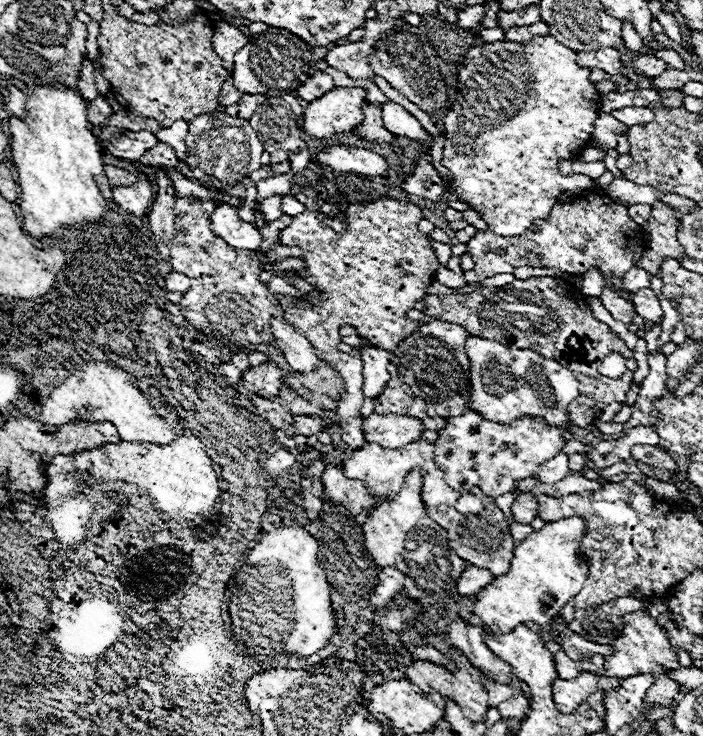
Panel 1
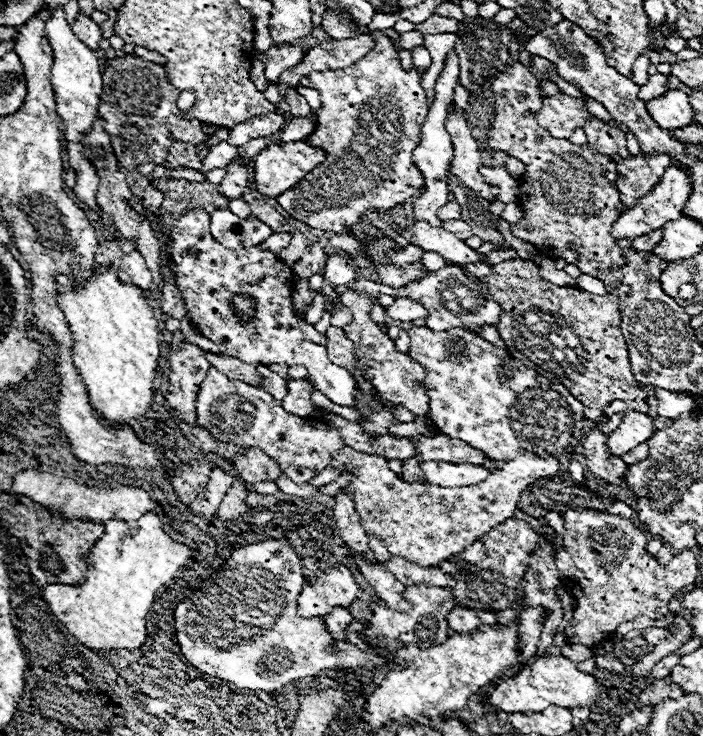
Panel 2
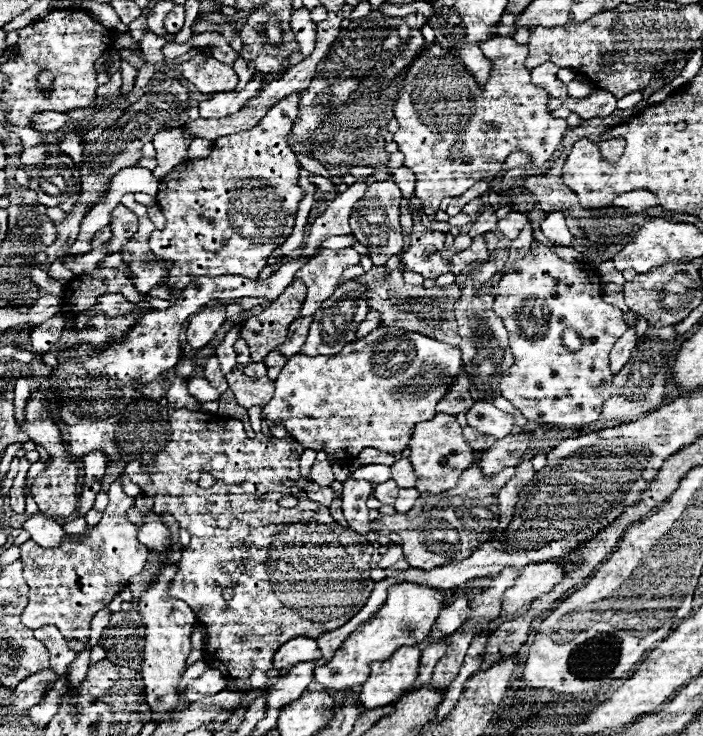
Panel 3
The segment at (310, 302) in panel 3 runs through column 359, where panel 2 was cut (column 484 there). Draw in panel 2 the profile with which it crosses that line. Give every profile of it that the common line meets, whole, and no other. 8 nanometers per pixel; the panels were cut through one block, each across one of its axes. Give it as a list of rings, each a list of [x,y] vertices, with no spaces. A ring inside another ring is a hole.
[[[414,222],[412,224],[412,242],[426,252],[438,252],[446,262],[466,266],[466,264],[484,264],[486,254],[478,254],[466,242],[458,240],[452,232],[444,228],[430,226],[428,222]]]

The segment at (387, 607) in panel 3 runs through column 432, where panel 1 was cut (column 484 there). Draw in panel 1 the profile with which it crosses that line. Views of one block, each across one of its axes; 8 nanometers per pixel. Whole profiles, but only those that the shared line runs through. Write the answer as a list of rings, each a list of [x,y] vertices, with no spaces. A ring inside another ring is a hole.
[[[582,516],[548,522],[542,530],[532,532],[514,548],[508,574],[494,578],[494,582],[478,594],[472,624],[490,626],[494,632],[510,632],[522,622],[548,624],[562,606],[582,590],[588,578],[588,562],[578,554],[584,536],[586,518]]]

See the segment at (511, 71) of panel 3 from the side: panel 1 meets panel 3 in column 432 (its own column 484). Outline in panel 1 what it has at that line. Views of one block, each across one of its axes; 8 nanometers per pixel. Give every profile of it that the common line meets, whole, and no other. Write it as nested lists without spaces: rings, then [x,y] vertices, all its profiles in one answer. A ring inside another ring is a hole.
[[[550,34],[536,36],[526,44],[486,42],[472,48],[458,64],[456,100],[444,118],[446,142],[442,164],[454,174],[454,192],[462,198],[462,202],[476,206],[496,234],[520,236],[536,218],[546,218],[552,212],[552,206],[564,190],[582,194],[582,190],[592,186],[588,176],[566,176],[558,168],[560,160],[574,160],[588,146],[594,120],[600,112],[600,92],[588,80],[588,76],[588,68],[576,64],[576,54]]]

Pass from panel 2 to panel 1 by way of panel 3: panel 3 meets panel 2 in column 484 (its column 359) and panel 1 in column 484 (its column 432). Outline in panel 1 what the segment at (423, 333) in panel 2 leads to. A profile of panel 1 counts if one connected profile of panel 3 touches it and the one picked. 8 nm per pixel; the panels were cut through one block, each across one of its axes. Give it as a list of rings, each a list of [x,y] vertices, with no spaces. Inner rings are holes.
[[[468,336],[466,352],[470,358],[472,392],[468,406],[490,422],[506,424],[520,414],[540,416],[552,426],[568,424],[568,404],[578,398],[578,380],[554,360],[546,360],[534,350],[510,350],[500,342]]]

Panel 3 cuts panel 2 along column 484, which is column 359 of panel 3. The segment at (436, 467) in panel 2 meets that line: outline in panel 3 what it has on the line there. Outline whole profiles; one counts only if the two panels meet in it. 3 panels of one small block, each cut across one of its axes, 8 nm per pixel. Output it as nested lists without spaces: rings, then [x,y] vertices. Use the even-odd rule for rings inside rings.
[[[368,464],[368,466],[362,466],[356,472],[352,472],[352,478],[366,478],[374,484],[382,484],[382,482],[390,480],[390,476],[392,476],[390,466],[384,466],[384,464]]]

